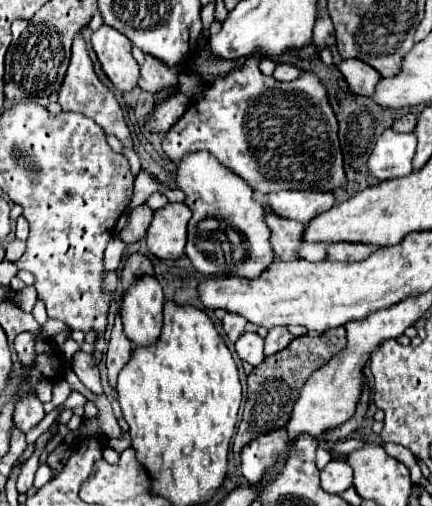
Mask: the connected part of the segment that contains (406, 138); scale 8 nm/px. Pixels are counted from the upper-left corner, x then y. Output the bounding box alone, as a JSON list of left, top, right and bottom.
[368,128,416,180]

